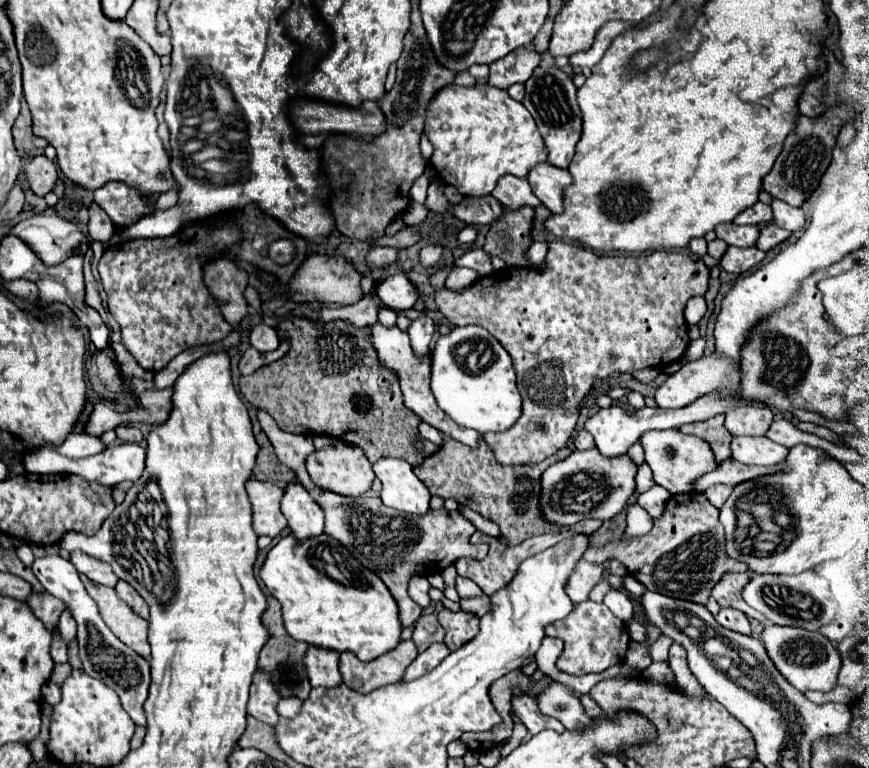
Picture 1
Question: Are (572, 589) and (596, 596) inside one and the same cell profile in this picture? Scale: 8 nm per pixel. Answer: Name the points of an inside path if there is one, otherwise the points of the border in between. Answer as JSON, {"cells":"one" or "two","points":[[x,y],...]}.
{"cells":"two","points":[[589,600],[589,594],[591,590],[600,581],[602,581],[603,578],[607,577],[610,580]]}

